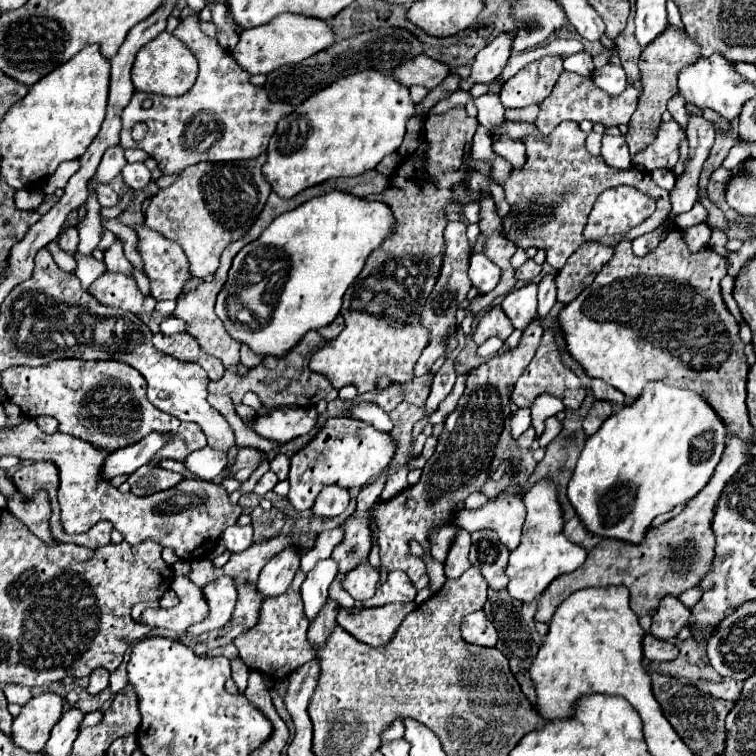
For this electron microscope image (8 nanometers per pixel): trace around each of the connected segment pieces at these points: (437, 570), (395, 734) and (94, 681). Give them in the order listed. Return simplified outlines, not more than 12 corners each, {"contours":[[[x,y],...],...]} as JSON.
{"contours":[[[424,556],[430,590],[438,592],[446,582],[444,564]],[[394,720],[384,732],[382,742],[400,740],[404,724]],[[94,670],[90,674],[88,692],[98,694],[108,686],[110,672]]]}

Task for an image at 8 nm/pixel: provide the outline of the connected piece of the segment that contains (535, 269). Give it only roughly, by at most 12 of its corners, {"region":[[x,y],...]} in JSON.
{"region":[[526,260],[518,270],[520,282],[530,282],[540,274],[542,266]]}

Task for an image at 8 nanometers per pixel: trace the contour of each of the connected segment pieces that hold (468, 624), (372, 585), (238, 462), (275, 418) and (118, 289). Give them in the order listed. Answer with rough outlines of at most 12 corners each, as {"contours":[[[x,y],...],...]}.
{"contours":[[[484,610],[462,620],[462,638],[470,644],[496,646],[498,632]],[[366,564],[344,576],[354,600],[374,596],[380,574]],[[238,448],[234,478],[244,482],[266,458],[262,450]],[[280,408],[256,416],[250,428],[284,444],[310,432],[314,408]],[[104,272],[88,290],[100,304],[152,312],[154,300],[124,274]]]}

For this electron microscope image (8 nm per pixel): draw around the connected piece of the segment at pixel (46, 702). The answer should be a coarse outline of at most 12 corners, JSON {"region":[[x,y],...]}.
{"region":[[56,692],[34,696],[12,724],[14,744],[40,752],[60,720]]}

